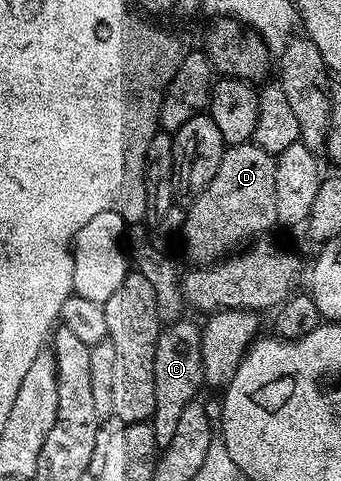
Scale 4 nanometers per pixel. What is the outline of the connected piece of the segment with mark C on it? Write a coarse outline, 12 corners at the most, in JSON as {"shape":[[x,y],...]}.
{"shape":[[172,319],[154,347],[156,406],[165,447],[205,384],[201,326]]}

